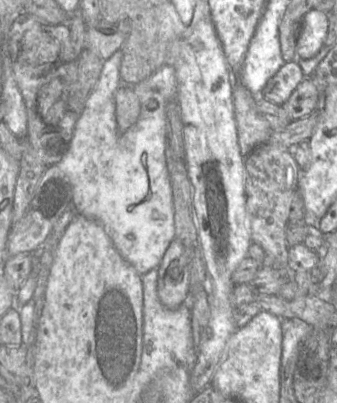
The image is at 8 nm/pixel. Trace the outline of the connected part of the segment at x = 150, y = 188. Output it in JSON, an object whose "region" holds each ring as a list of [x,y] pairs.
{"region":[[[116,51],[104,63],[98,82],[87,97],[74,128],[73,138],[61,161],[56,165],[68,177],[72,204],[81,214],[102,224],[115,248],[140,275],[158,268],[168,246],[175,239],[173,192],[166,163],[166,106],[149,109],[141,106],[136,123],[121,131],[115,117],[115,93],[121,86],[122,51]]]}

